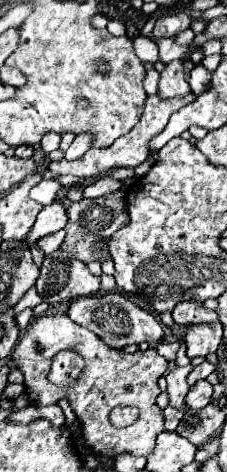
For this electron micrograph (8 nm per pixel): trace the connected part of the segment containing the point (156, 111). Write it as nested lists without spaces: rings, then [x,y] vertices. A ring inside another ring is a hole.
[[[156,94],[148,98],[146,102],[146,108],[144,108],[144,114],[140,118],[140,122],[126,134],[122,136],[120,140],[116,140],[112,146],[108,148],[90,148],[82,158],[74,160],[74,162],[68,162],[68,160],[60,160],[60,162],[52,162],[52,172],[54,174],[74,174],[76,178],[90,178],[90,176],[98,176],[100,172],[104,170],[110,170],[110,168],[116,168],[116,166],[124,166],[124,168],[136,168],[138,164],[142,164],[146,158],[148,158],[148,148],[150,148],[150,140],[154,136],[158,136],[166,124],[168,124],[168,118],[180,110],[182,106],[186,106],[193,102],[196,99],[196,96],[188,94],[187,96],[180,98],[172,98],[172,100],[160,100]]]

